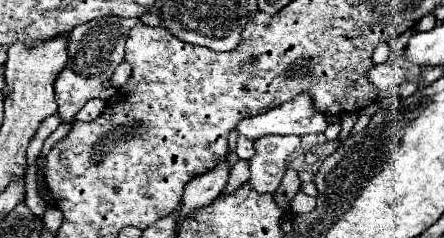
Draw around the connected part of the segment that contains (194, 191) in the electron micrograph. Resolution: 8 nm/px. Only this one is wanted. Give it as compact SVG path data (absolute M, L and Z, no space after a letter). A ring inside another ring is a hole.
M222 159L214 169L206 171L204 175L194 177L184 187L184 197L182 197L184 205L182 205L180 217L184 219L196 207L204 207L206 203L212 203L222 193L222 189L226 187L228 175L230 175L230 163L228 163L228 159Z

